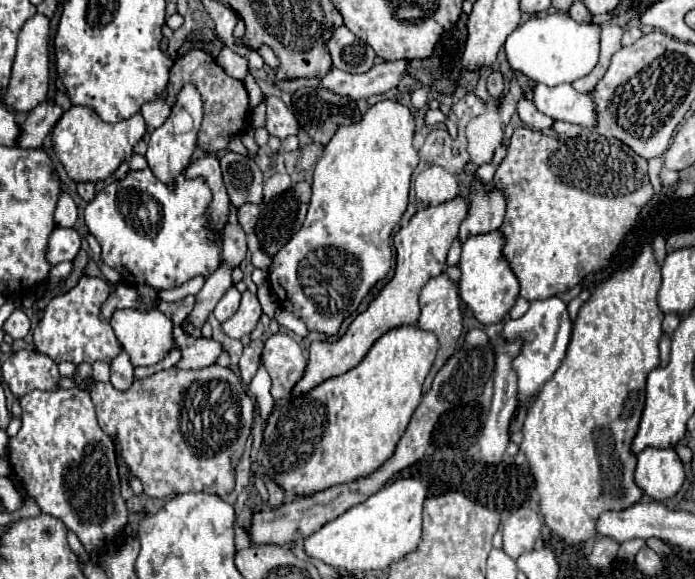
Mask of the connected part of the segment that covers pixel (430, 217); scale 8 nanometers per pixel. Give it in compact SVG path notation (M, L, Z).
M457 197L453 201L441 203L437 207L423 207L419 209L407 227L401 227L397 235L393 237L397 257L395 257L395 273L389 283L383 285L383 289L377 293L377 297L369 303L369 307L359 313L351 325L347 327L345 335L337 341L313 341L309 347L309 361L303 377L297 381L297 385L291 391L291 397L299 397L309 393L319 383L343 375L349 369L353 369L365 353L371 349L371 345L389 329L399 325L413 325L417 323L417 317L421 315L419 307L419 291L425 287L425 281L431 277L437 277L447 267L447 251L453 243L453 239L459 233L459 225L467 215L467 201Z

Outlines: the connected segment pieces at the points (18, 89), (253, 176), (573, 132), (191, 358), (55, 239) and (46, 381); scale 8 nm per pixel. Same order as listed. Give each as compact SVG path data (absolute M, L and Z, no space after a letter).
M35 15L23 25L19 33L11 83L3 99L9 103L9 107L17 111L31 111L35 105L45 101L47 87L49 87L49 17Z
M229 151L221 157L221 171L229 199L235 207L263 201L265 179L259 165L253 159Z
M553 123L553 127L551 127L555 133L559 133L559 135L565 135L565 137L577 137L581 131L583 131L583 127L581 125L571 125L571 123Z
M175 325L175 329L173 329L173 337L175 337L175 343L179 345L179 349L183 353L183 357L179 361L179 369L209 367L217 361L217 357L223 351L221 343L217 343L215 339L189 337L179 329L179 325Z
M57 227L53 237L49 237L49 263L57 265L61 261L73 261L81 249L81 235L75 229Z
M33 349L13 353L1 367L3 379L15 397L23 397L33 389L57 389L57 363Z

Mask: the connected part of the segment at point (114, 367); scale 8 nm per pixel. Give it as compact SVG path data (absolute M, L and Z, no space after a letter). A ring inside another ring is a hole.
M121 351L109 365L111 365L111 385L121 391L129 389L129 385L133 383L133 365L129 361L129 355Z

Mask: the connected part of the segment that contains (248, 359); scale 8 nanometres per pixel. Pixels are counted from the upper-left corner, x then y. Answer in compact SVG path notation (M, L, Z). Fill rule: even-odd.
M251 341L239 359L239 371L241 371L241 379L245 385L249 385L257 373L257 367L261 361L261 349L263 349L261 341Z

